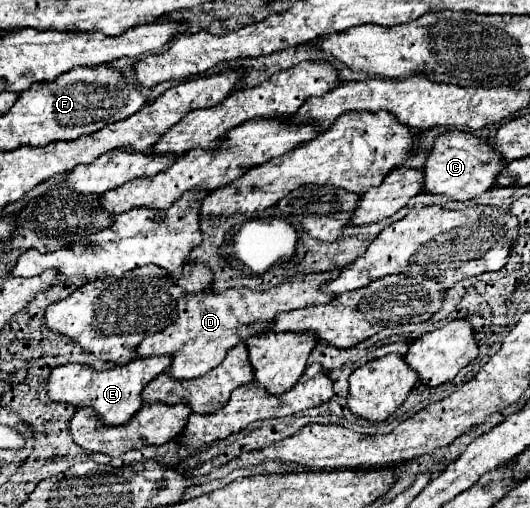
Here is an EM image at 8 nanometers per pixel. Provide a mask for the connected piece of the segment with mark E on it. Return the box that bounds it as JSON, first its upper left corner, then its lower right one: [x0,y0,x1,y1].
[44,355,172,425]

